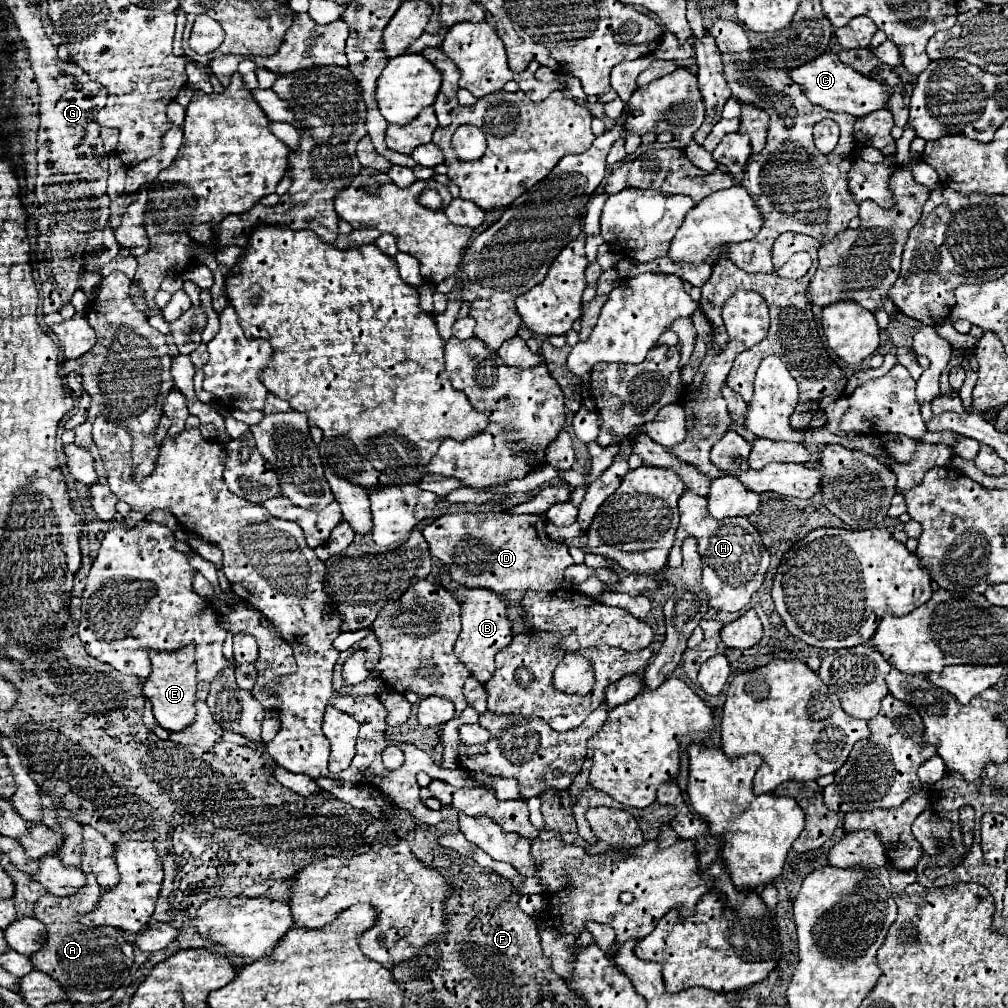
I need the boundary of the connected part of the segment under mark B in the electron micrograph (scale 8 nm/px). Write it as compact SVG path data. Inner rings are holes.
M463 585L455 591L461 601L461 621L463 629L455 643L455 655L465 663L465 667L479 681L489 681L495 673L495 655L499 649L511 643L513 631L507 617L507 601L501 595L489 593L487 589L465 589ZM475 609L475 611L473 611Z

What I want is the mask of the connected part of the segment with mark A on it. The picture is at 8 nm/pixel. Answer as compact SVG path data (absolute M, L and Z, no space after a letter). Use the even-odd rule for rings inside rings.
M89 873L87 885L77 895L43 895L35 905L35 917L47 927L47 943L39 953L31 957L33 967L59 981L67 997L75 1003L103 1003L111 999L111 995L129 977L129 969L133 965L133 947L125 941L123 931L115 927L83 925L79 921L79 917L91 913L97 907L101 893L103 887L97 885L97 879Z

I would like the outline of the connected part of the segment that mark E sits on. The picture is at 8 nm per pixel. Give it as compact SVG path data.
M187 645L187 647L183 647L179 651L171 651L171 653L159 653L159 651L149 653L153 673L143 687L143 695L147 699L151 699L155 719L167 731L183 731L197 717L197 709L195 709L197 667L195 667L195 655L193 653L195 653L193 645Z

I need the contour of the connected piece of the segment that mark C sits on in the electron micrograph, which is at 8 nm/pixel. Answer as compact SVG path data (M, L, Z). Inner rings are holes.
M825 53L815 61L793 69L789 75L797 85L801 85L801 91L809 97L813 105L835 113L849 113L853 117L865 117L877 109L885 109L889 97L893 95L893 89L889 85L869 79L857 73L853 67L843 65L835 53Z

